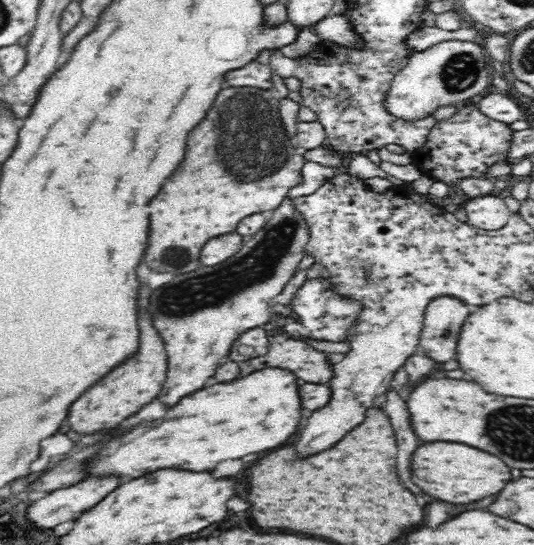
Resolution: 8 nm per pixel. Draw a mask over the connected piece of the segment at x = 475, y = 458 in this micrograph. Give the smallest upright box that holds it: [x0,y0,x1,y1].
[410,441,510,505]

